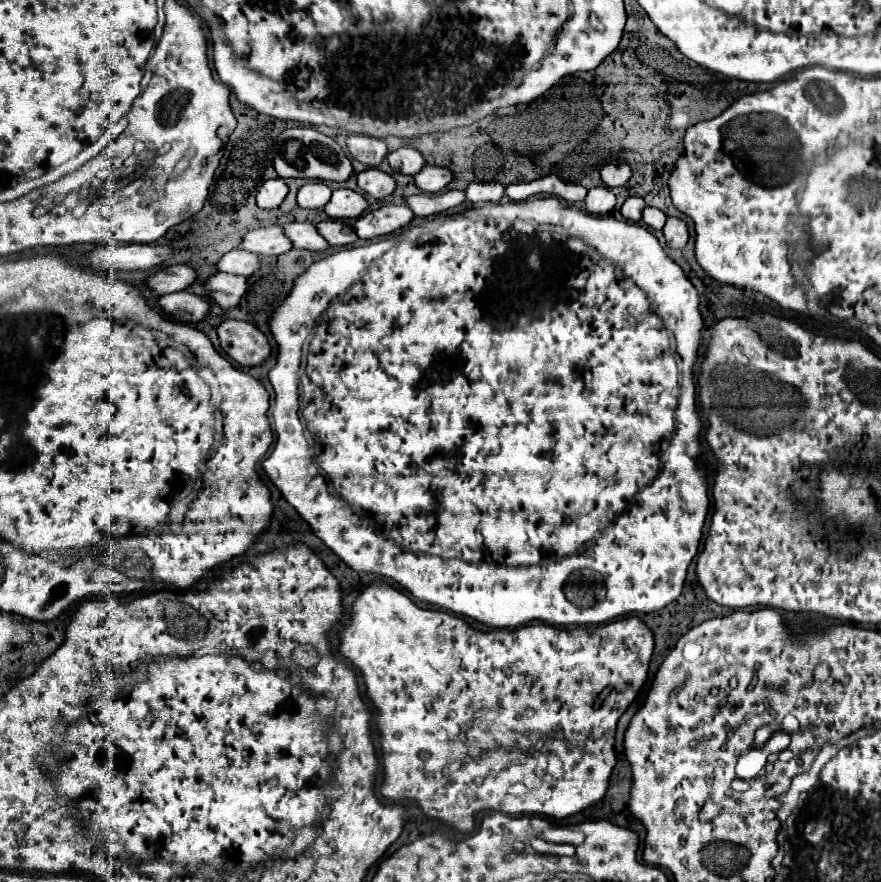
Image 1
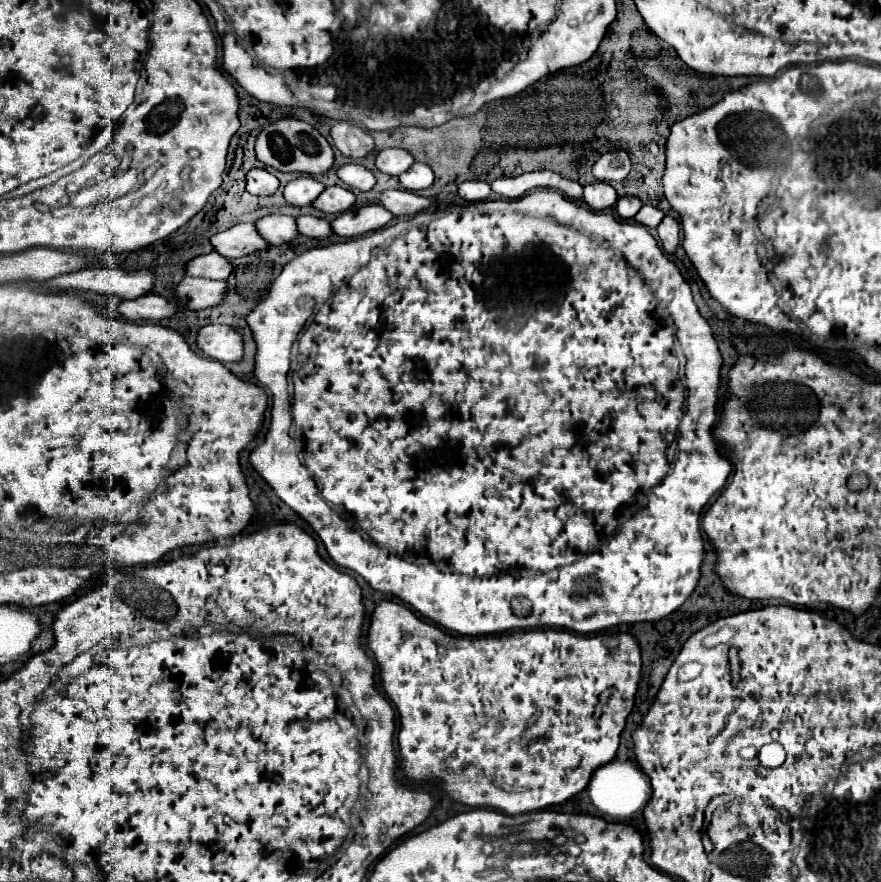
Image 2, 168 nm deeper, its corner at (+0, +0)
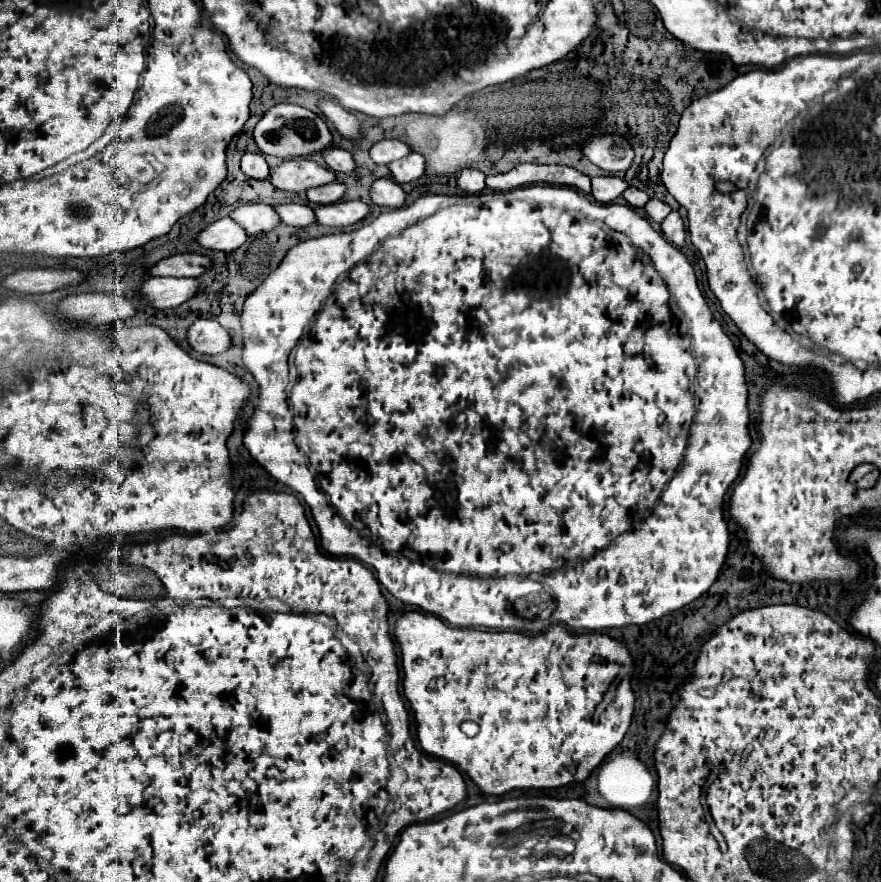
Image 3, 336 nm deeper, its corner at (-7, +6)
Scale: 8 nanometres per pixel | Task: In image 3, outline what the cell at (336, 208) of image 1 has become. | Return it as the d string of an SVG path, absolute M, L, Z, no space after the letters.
M333 182L333 184L327 184L327 186L321 186L321 188L315 188L315 190L309 190L307 192L307 198L309 202L313 204L335 204L343 198L343 194L347 192L347 186L341 184L341 182Z

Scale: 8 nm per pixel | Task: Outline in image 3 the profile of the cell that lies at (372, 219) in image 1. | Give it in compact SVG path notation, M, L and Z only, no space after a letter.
M335 202L329 206L317 206L315 216L317 222L323 226L335 226L335 228L345 228L351 226L365 216L369 216L371 208L365 202Z

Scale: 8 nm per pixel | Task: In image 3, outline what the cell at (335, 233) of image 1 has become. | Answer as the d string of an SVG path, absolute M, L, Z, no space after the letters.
M279 204L275 206L275 210L279 210L279 216L283 220L283 224L287 226L311 226L317 222L315 218L315 210L311 206L303 206L303 204Z

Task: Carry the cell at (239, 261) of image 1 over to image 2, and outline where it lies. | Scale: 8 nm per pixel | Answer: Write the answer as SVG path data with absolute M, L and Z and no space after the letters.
M210 252L206 256L196 256L186 264L186 276L210 278L210 280L226 280L232 274L232 264L228 258L218 252Z

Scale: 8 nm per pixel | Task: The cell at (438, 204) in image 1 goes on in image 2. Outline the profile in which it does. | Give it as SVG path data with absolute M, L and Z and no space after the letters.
M384 190L380 194L380 204L394 216L414 216L420 210L428 208L432 202L432 198L416 196L408 190Z

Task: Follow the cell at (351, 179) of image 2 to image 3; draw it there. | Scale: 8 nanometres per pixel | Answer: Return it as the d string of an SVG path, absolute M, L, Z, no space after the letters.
M331 148L331 150L323 152L323 158L325 158L327 166L329 166L333 172L349 174L349 172L353 172L353 170L357 168L353 156L351 156L347 150L341 150L341 148Z

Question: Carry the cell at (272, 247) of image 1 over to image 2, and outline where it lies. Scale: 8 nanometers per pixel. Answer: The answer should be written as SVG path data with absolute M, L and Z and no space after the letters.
M236 224L224 232L214 234L210 242L214 250L226 258L240 258L256 250L268 248L268 244L256 232L254 224Z

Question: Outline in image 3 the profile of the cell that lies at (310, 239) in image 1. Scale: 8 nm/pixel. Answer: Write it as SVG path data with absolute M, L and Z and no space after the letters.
M243 204L231 214L231 218L239 222L251 236L259 232L271 232L281 224L277 210L267 204Z

